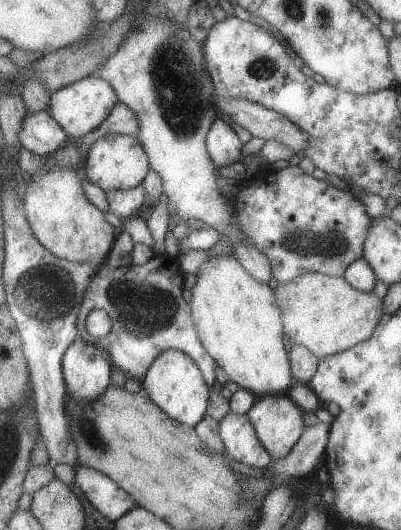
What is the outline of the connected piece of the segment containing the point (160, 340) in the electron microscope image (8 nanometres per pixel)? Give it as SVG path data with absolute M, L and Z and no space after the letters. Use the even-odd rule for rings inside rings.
M166 253L156 255L149 263L145 265L134 265L121 267L121 269L111 269L109 264L105 264L99 273L95 274L91 287L87 291L83 309L79 320L80 337L87 343L94 343L99 347L105 348L111 355L113 365L122 370L128 377L137 379L143 383L153 363L165 354L167 350L181 349L187 355L200 364L205 377L211 386L215 384L215 367L217 362L213 361L213 354L205 347L201 341L200 331L194 318L194 309L192 303L185 299L185 277L186 273L182 270L180 260L175 256L168 256ZM95 309L105 309L115 321L115 329L111 335L105 337L95 337L89 333L87 319Z

